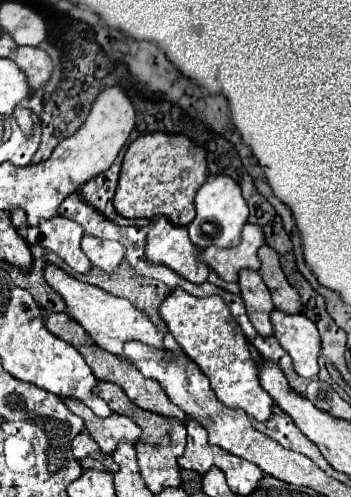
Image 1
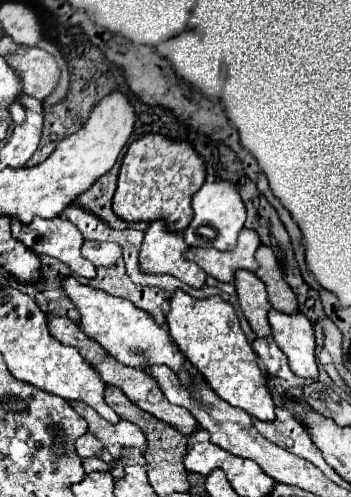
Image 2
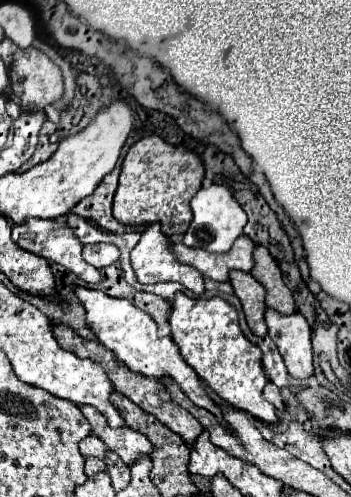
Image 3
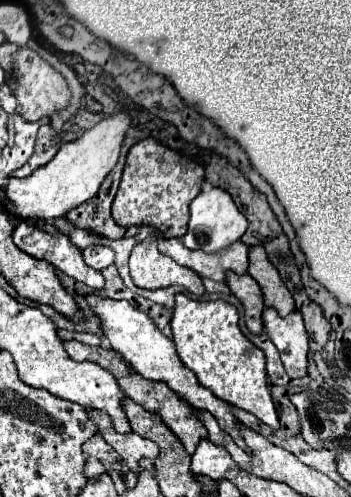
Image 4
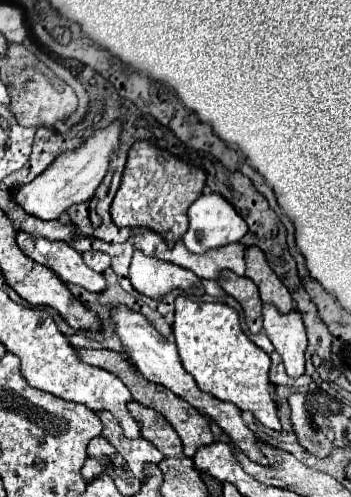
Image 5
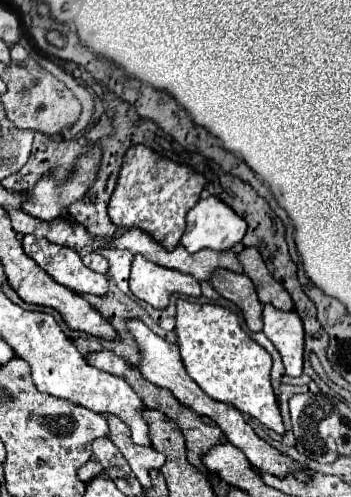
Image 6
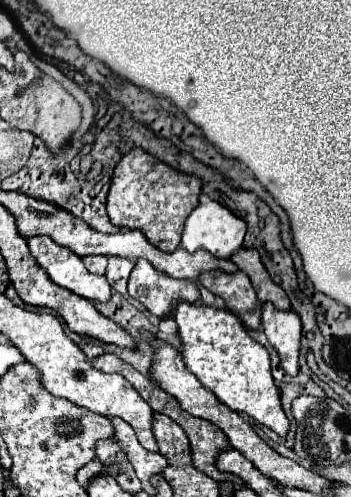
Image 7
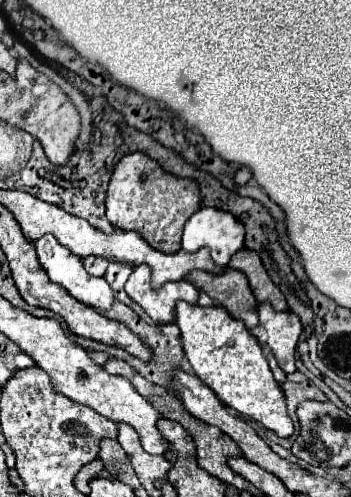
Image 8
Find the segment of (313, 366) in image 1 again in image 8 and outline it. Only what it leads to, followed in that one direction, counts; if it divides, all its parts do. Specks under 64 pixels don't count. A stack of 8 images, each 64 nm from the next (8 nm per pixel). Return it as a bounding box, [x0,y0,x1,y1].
[258,302,302,374]

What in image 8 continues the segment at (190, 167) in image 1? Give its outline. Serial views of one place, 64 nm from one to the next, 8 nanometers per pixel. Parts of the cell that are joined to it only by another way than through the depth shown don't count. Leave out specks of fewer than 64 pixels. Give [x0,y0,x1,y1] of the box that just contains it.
[106,152,200,254]

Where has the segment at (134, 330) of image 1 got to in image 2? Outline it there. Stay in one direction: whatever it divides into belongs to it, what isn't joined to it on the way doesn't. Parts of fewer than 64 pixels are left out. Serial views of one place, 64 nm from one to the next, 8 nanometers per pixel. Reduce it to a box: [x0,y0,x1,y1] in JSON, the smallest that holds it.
[62,276,190,382]

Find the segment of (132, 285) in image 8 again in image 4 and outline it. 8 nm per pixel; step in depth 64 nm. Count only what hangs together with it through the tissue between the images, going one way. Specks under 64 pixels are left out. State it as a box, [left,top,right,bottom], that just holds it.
[130,232,204,296]

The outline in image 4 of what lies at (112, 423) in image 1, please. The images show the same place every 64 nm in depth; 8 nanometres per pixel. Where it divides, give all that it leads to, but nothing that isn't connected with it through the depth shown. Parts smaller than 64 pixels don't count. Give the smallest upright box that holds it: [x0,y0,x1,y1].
[88,410,158,472]

